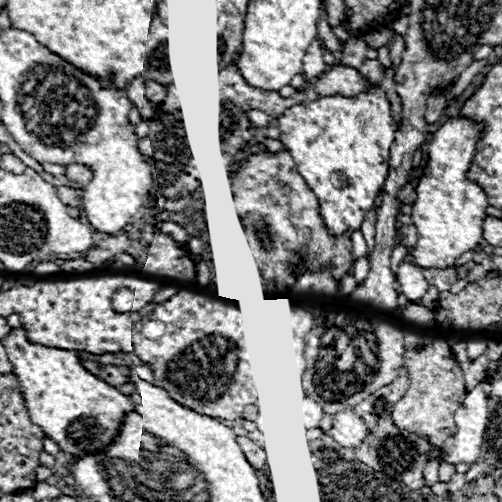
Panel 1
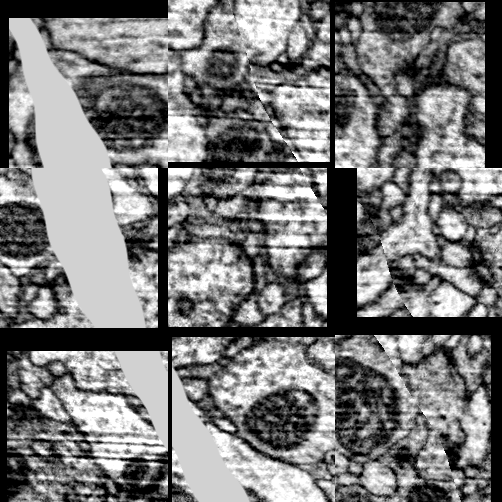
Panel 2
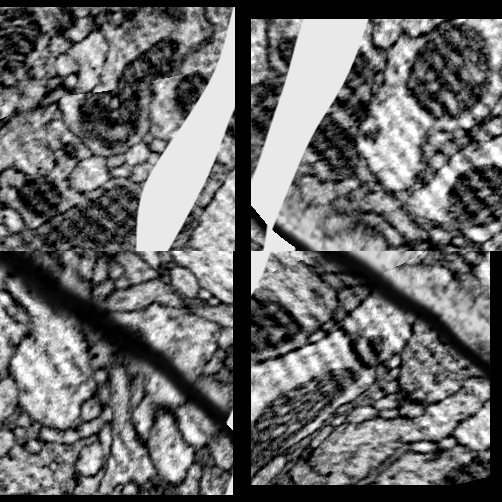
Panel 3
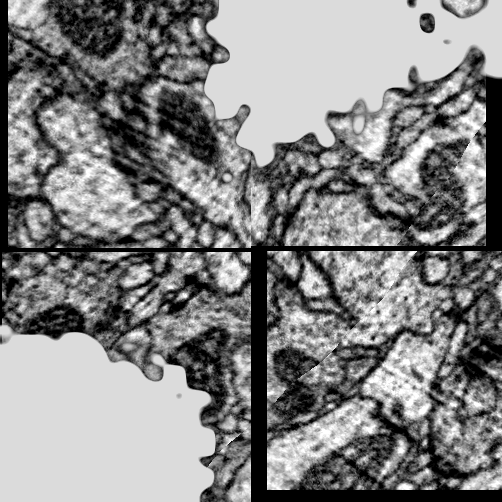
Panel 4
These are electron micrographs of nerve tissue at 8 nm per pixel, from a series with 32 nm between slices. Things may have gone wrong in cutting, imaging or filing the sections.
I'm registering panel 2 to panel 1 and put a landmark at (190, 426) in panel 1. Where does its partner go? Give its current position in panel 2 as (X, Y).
(269, 474)

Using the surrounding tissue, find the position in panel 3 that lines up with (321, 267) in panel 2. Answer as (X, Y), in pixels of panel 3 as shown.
(186, 431)

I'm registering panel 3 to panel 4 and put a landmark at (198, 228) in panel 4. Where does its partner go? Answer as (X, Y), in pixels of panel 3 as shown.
(137, 406)

